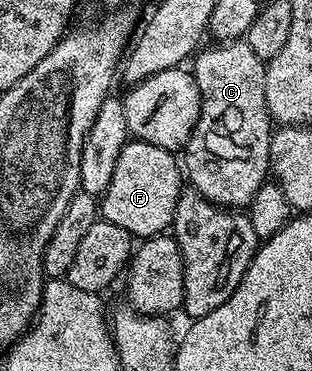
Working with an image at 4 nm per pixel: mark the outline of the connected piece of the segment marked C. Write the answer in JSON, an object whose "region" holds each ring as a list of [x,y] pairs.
{"region":[[[245,39],[218,42],[213,46],[215,48],[203,47],[192,60],[194,81],[202,95],[202,105],[200,118],[184,149],[186,155],[184,172],[193,191],[208,197],[216,204],[242,210],[250,205],[256,190],[260,190],[260,186],[267,183],[268,173],[272,168],[270,162],[272,121],[264,102],[266,64],[256,54],[256,50],[252,50],[252,46],[246,44]]]}

